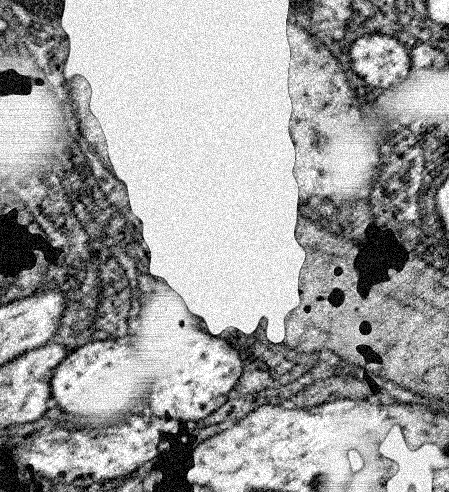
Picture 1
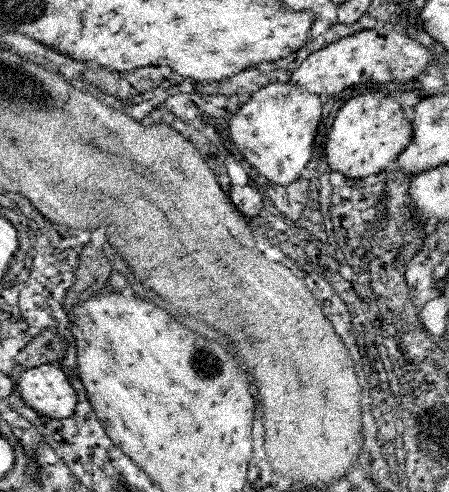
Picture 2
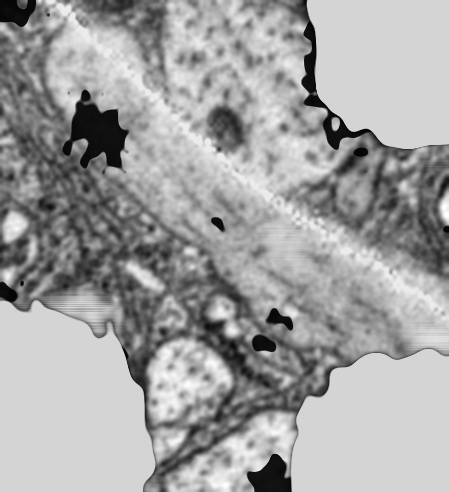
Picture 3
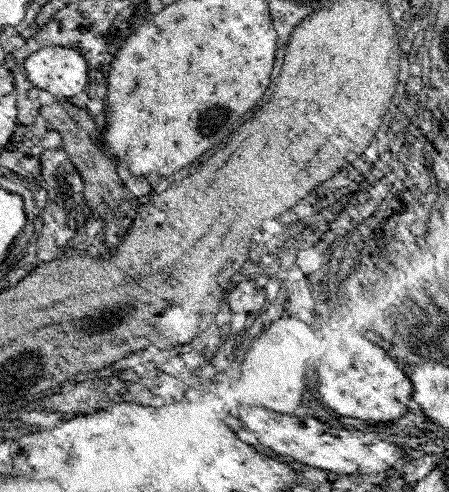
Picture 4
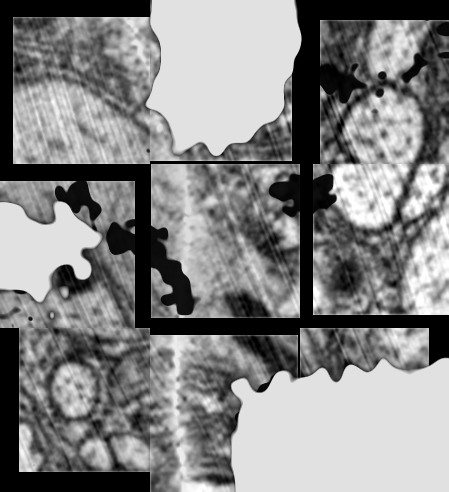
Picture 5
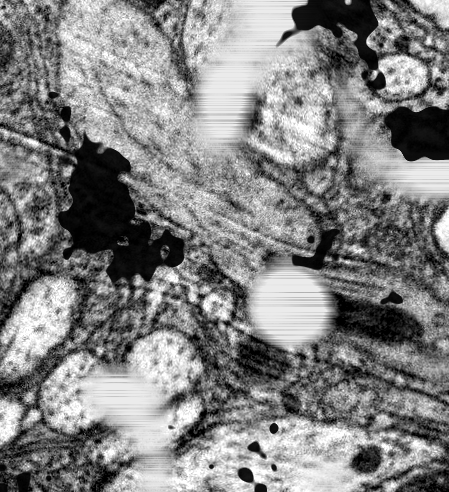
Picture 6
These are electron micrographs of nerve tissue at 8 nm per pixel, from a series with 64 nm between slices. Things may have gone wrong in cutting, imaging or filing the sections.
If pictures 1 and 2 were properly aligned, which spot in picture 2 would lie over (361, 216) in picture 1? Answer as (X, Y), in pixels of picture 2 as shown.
(88, 260)

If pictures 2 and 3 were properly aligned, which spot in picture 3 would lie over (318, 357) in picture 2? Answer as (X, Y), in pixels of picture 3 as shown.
(135, 154)

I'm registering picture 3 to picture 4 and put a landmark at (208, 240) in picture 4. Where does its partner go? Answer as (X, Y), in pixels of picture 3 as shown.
(254, 251)

